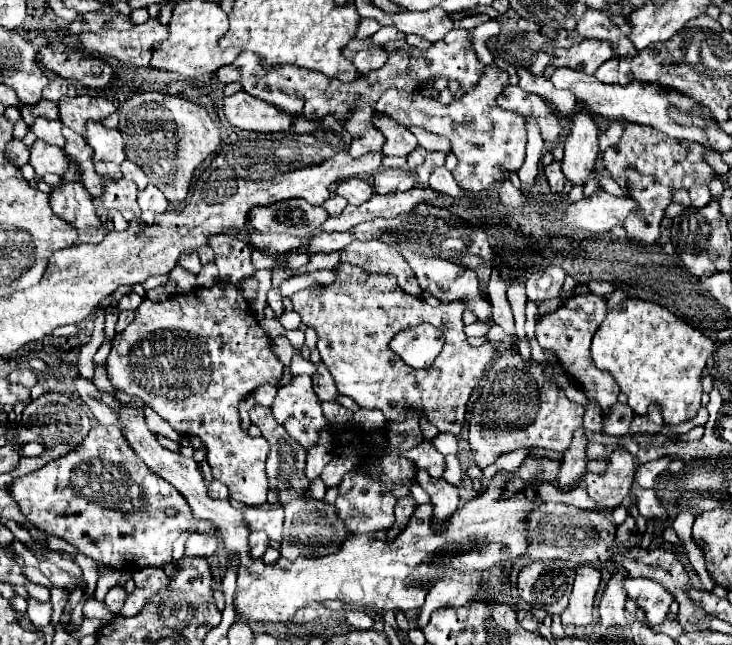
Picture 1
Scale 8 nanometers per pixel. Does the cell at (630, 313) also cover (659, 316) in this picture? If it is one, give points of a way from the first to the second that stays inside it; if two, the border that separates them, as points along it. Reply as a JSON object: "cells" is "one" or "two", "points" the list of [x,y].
{"cells":"one","points":[[644,313],[649,318]]}

